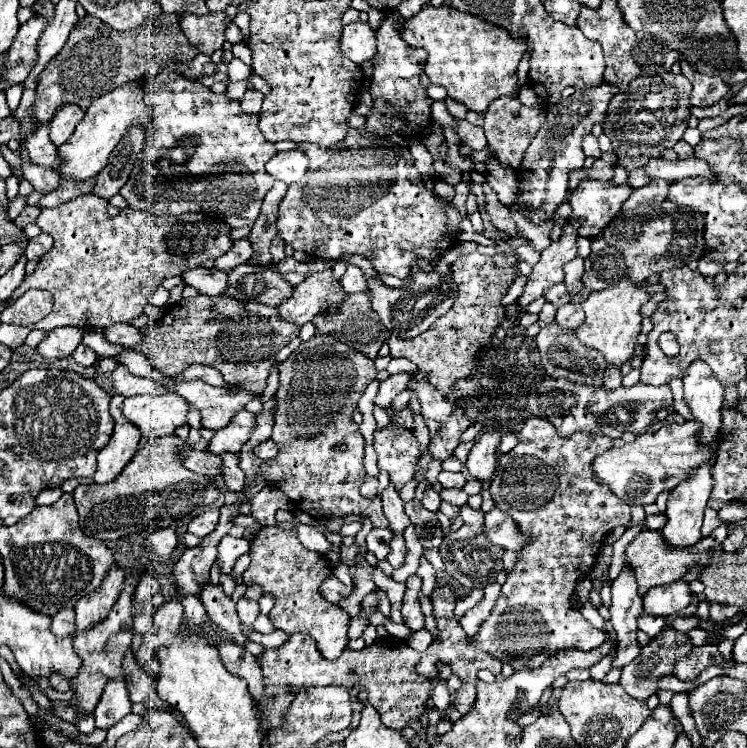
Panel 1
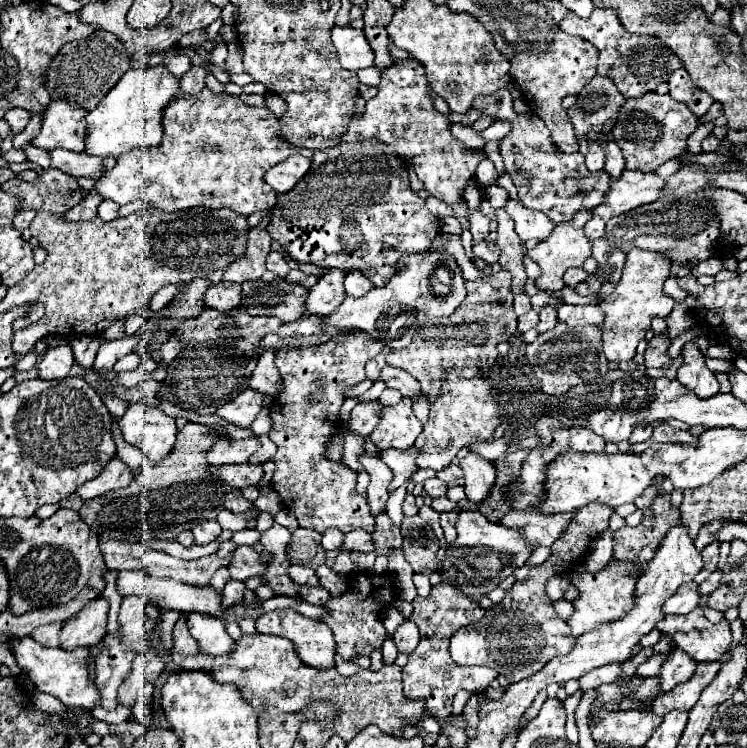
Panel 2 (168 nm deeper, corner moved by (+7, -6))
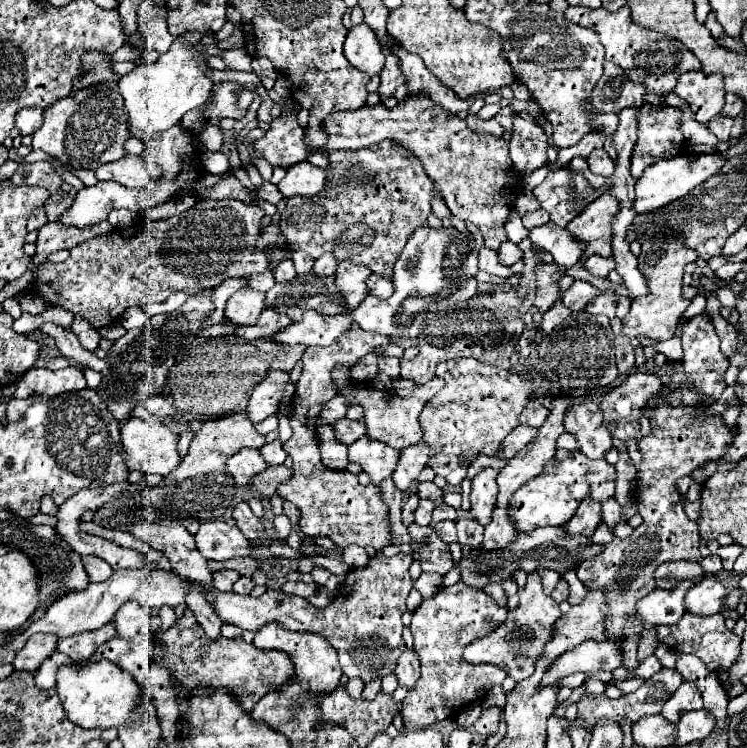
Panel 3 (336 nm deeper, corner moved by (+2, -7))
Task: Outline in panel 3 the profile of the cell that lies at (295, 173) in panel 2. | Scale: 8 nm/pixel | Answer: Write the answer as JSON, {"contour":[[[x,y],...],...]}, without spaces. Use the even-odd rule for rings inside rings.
{"contour":[[[299,162],[291,168],[287,168],[285,178],[279,184],[279,192],[285,198],[293,196],[313,196],[321,192],[327,184],[327,172],[309,164],[309,162]]]}

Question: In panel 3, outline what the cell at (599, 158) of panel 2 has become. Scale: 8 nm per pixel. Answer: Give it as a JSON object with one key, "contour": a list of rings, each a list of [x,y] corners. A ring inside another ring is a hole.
{"contour":[[[597,148],[589,154],[589,168],[595,172],[595,174],[601,174],[601,176],[611,176],[613,170],[615,170],[615,164],[613,160],[609,158],[609,154],[603,150],[603,148]]]}

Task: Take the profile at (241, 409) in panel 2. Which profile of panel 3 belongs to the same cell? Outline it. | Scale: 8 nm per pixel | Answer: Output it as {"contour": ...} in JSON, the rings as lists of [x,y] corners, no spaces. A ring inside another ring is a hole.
{"contour":[[[269,372],[267,378],[259,386],[255,386],[247,406],[251,422],[261,422],[279,410],[283,388],[287,382],[289,382],[287,372]]]}

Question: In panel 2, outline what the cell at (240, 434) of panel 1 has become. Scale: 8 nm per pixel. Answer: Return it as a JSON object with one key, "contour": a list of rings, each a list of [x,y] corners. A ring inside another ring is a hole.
{"contour":[[[246,437],[246,439],[218,439],[214,447],[208,451],[206,461],[210,465],[226,465],[226,463],[246,463],[248,457],[260,449],[258,437]]]}

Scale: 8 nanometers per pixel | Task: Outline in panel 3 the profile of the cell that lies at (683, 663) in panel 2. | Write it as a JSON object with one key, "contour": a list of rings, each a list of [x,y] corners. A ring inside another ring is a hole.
{"contour":[[[663,668],[661,672],[657,672],[653,678],[645,680],[643,686],[633,692],[633,694],[627,694],[627,696],[621,696],[617,700],[611,700],[607,698],[605,694],[595,694],[595,696],[583,696],[579,702],[577,702],[577,718],[581,722],[581,726],[585,726],[585,730],[593,730],[597,722],[615,722],[615,724],[621,724],[623,720],[631,720],[631,722],[637,722],[641,716],[647,716],[647,714],[659,714],[661,712],[661,706],[673,696],[673,692],[681,686],[683,678],[677,670],[669,670],[669,668]]]}

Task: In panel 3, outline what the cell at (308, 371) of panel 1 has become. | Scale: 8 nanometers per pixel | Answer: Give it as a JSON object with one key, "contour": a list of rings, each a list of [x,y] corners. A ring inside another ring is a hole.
{"contour":[[[349,326],[345,334],[337,338],[331,346],[313,346],[305,348],[303,352],[303,370],[297,382],[295,390],[295,412],[291,418],[293,436],[283,444],[283,450],[293,460],[293,478],[287,484],[281,484],[277,488],[277,494],[283,500],[293,502],[301,510],[299,530],[305,536],[327,536],[331,538],[339,548],[347,548],[351,544],[357,546],[373,546],[377,550],[391,544],[391,530],[389,530],[389,508],[381,496],[381,490],[377,486],[361,486],[357,482],[357,476],[353,476],[347,470],[329,470],[323,466],[317,446],[317,430],[315,430],[315,418],[319,416],[323,404],[331,400],[337,390],[331,382],[331,370],[339,362],[347,362],[349,366],[355,366],[373,346],[387,346],[389,338],[381,334],[365,334],[359,326]]]}

